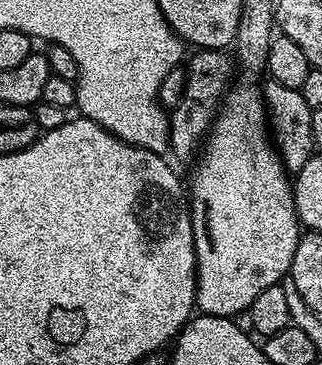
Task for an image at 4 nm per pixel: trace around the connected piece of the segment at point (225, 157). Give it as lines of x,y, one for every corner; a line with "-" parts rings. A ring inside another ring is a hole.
231,83
194,165
186,197
194,228
196,310
235,319
254,304
258,292
289,277
302,233
294,182
270,133
259,85

